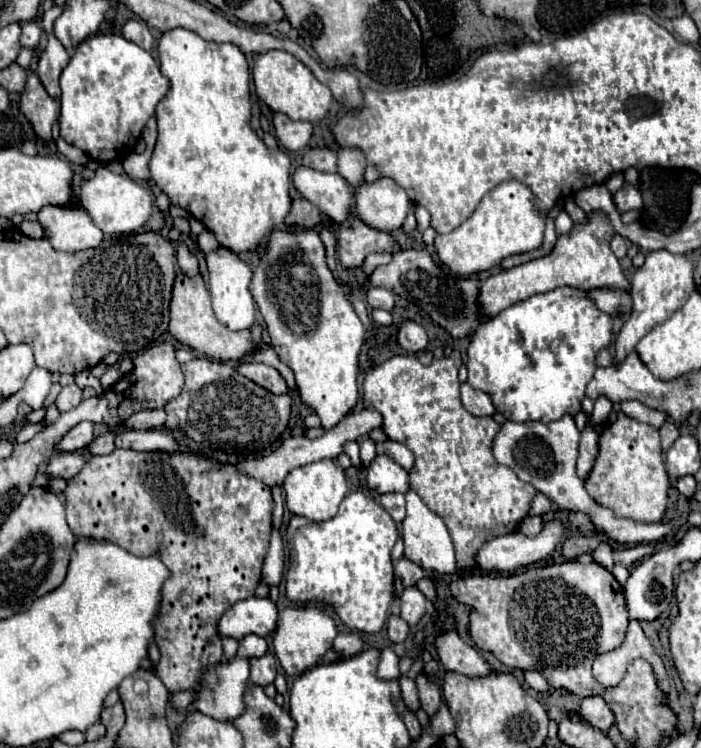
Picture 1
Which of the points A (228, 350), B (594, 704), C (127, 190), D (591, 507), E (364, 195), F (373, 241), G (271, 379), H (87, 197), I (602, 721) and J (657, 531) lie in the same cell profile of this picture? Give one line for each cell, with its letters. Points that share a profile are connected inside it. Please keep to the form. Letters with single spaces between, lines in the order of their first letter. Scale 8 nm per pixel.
A
B I
C H
D J
E
F
G

